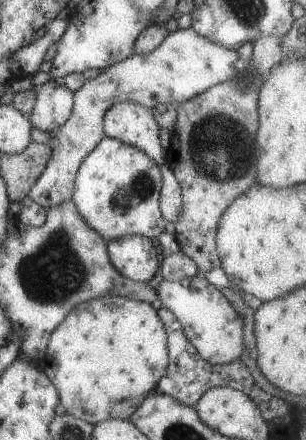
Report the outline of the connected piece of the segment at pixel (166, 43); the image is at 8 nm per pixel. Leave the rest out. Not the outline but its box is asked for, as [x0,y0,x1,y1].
[28,28,240,209]

